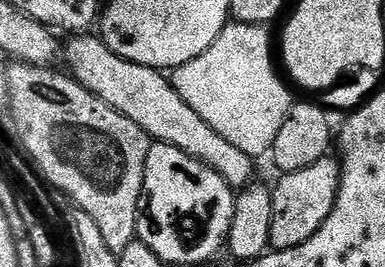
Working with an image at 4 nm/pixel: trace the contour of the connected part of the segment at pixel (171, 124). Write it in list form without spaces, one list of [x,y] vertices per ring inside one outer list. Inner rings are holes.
[[[76,33],[69,39],[72,40],[66,43],[62,55],[65,60],[68,58],[67,70],[72,78],[90,93],[106,101],[106,105],[122,113],[122,117],[130,117],[134,125],[148,134],[149,140],[182,149],[182,153],[214,169],[214,173],[218,173],[218,177],[222,177],[222,181],[226,181],[233,189],[247,188],[256,179],[253,156],[242,153],[242,149],[230,145],[226,137],[214,133],[214,129],[210,129],[210,125],[206,125],[206,121],[202,121],[202,117],[198,117],[198,113],[194,113],[194,109],[182,101],[165,72],[118,57],[118,53],[111,51],[103,39],[95,34]]]

